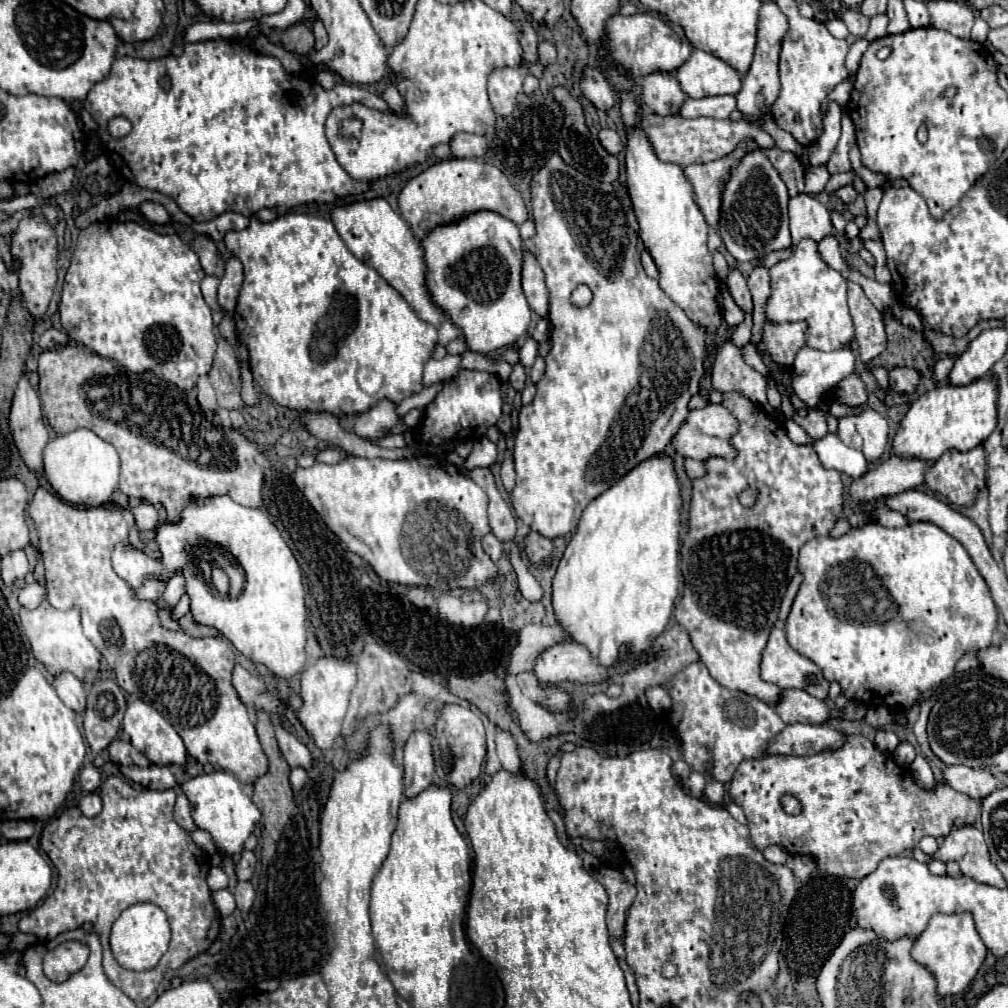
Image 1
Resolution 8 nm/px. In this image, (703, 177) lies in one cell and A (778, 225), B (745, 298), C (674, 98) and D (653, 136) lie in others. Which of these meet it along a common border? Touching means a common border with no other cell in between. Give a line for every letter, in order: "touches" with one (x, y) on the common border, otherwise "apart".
A: touches (722, 182)
B: apart
C: apart
D: touches (726, 154)

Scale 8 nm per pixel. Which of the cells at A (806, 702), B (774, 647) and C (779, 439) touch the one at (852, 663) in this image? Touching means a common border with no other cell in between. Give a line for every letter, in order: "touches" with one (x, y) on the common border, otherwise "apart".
A: apart
B: touches (804, 656)
C: touches (803, 545)

